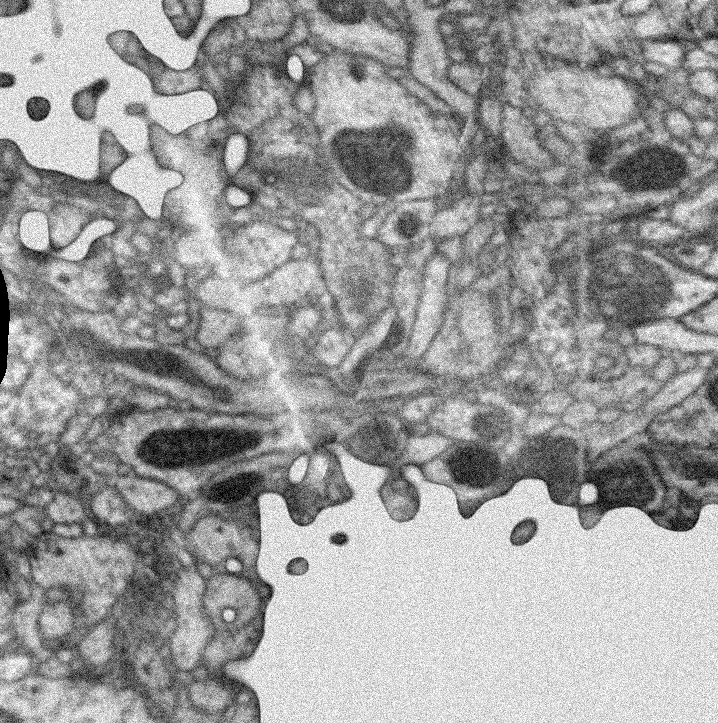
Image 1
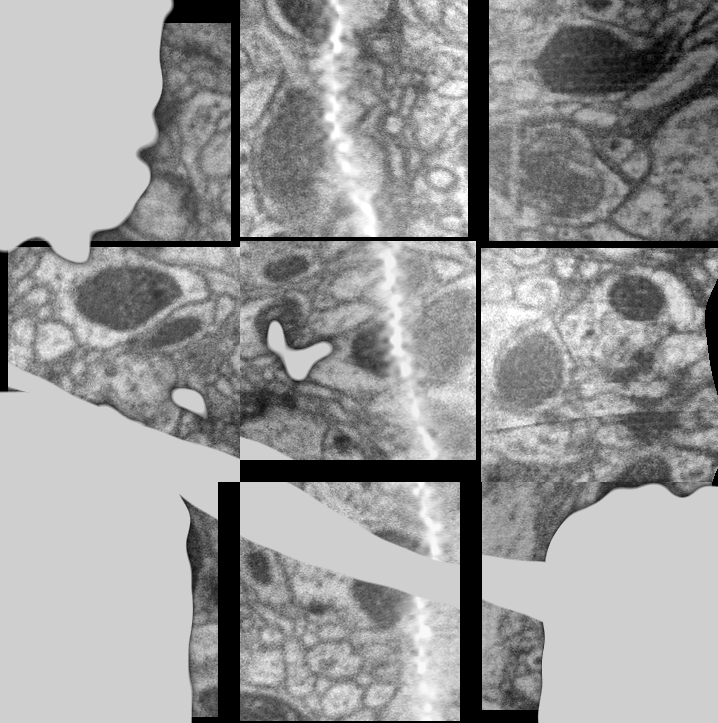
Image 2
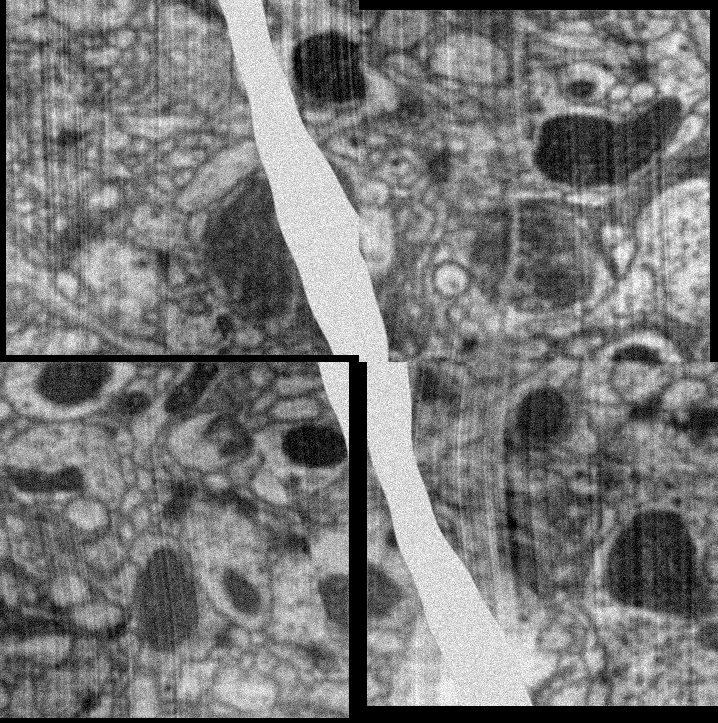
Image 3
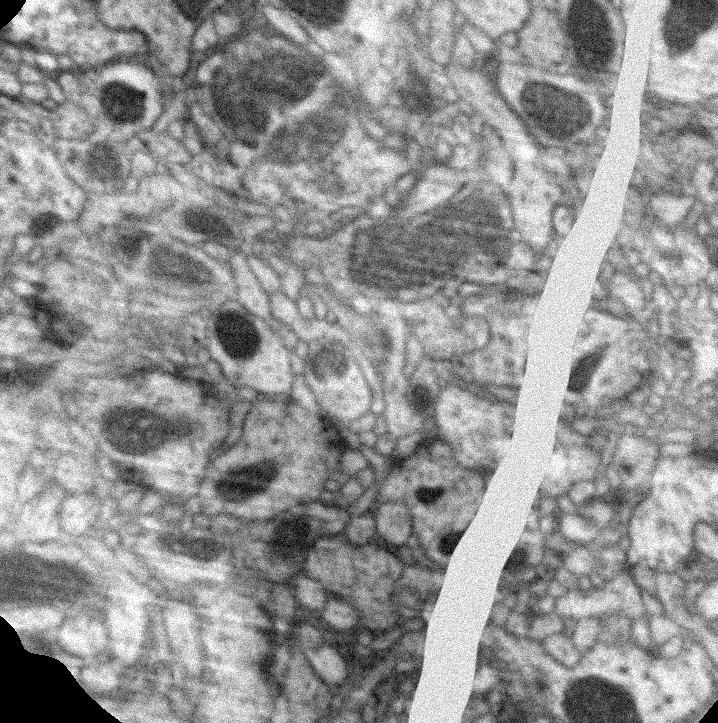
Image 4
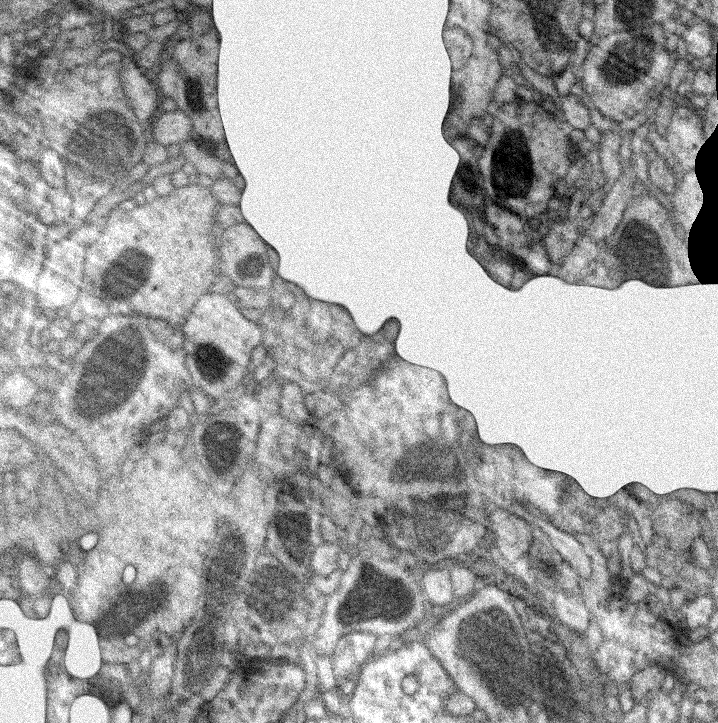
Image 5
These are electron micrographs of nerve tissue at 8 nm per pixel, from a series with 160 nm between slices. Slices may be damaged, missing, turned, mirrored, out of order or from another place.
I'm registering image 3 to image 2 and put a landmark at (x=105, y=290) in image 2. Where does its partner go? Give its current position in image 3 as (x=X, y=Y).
(x=52, y=373)

